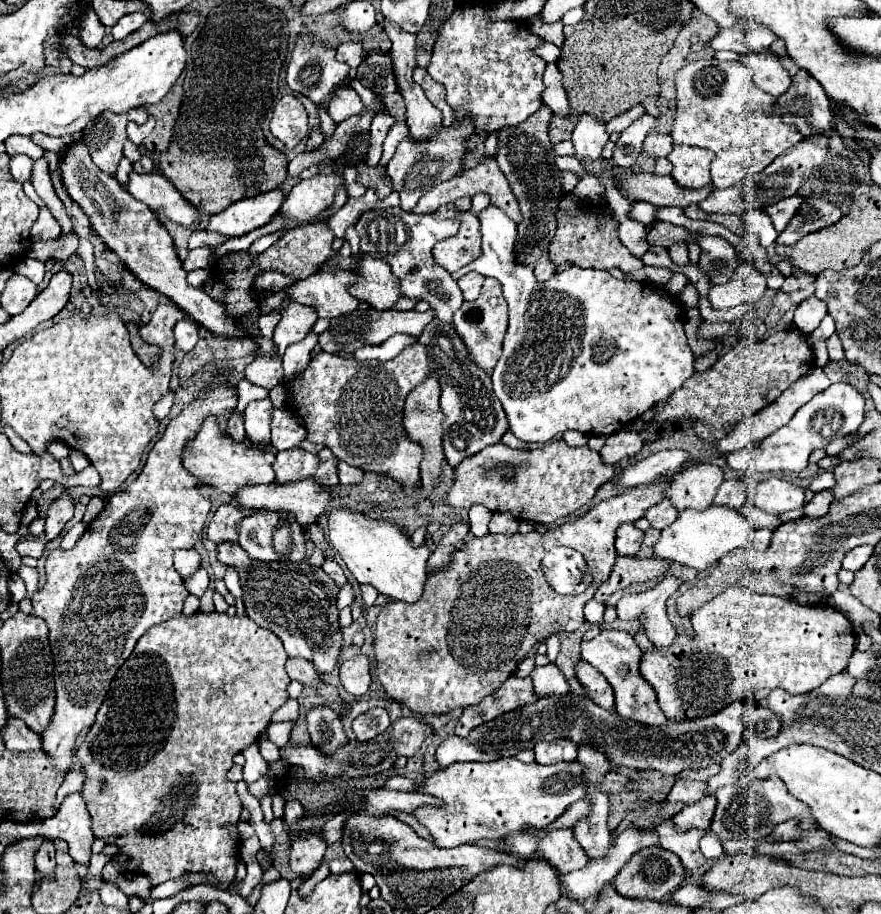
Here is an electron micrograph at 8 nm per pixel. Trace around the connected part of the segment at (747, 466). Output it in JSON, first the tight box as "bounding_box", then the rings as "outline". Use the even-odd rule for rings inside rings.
{"bounding_box":[725,383,865,473],"outline":[[[833,383],[829,389],[823,393],[815,395],[807,405],[803,405],[789,423],[785,423],[781,429],[765,437],[759,445],[751,449],[741,449],[725,455],[727,465],[739,473],[769,473],[769,471],[791,471],[799,473],[807,467],[807,459],[811,451],[815,449],[825,449],[831,439],[843,437],[853,433],[863,421],[865,421],[865,411],[863,411],[863,393],[855,389],[849,383]]]}

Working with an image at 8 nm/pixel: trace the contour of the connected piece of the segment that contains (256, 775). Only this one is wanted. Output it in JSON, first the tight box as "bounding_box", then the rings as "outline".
{"bounding_box":[241,745,267,783],"outline":[[[257,745],[245,747],[241,753],[245,755],[243,781],[245,781],[245,783],[255,783],[257,779],[261,779],[261,777],[267,773],[267,763],[265,763],[265,759],[259,755],[259,747],[257,747]]]}

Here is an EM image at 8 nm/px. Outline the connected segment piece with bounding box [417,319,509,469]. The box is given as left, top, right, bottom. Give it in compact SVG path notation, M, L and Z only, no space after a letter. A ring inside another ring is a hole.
M433 319L417 339L421 345L427 347L431 359L431 371L441 383L441 411L445 413L445 437L443 449L447 463L455 469L465 457L477 455L477 451L485 449L487 445L499 443L503 433L509 429L505 411L493 393L491 377L465 357L465 345L461 343L459 335L447 323L439 323Z

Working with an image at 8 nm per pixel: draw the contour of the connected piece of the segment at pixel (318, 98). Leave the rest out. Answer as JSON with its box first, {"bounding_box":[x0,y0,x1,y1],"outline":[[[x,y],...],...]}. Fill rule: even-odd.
{"bounding_box":[287,35,349,103],"outline":[[[299,35],[295,41],[295,49],[291,53],[291,63],[287,67],[287,83],[291,91],[309,97],[313,103],[323,103],[333,91],[347,79],[349,67],[335,59],[335,49],[325,47],[319,39],[311,35]]]}

